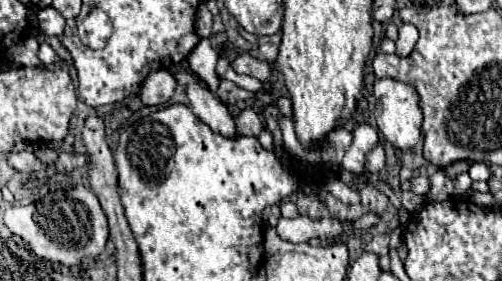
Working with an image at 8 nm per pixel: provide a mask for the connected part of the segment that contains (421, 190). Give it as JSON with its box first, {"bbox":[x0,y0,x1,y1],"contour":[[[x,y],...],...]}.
{"bbox":[411,175,431,195],"contour":[[[417,175],[411,179],[411,191],[417,193],[417,195],[427,195],[427,191],[431,189],[431,183],[429,183],[429,177],[425,175]]]}

